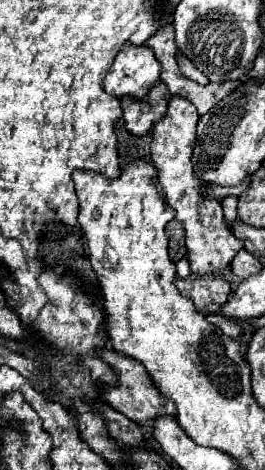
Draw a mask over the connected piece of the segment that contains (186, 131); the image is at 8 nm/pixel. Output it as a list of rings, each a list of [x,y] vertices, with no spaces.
[[[172,97],[168,105],[168,113],[162,121],[154,125],[152,143],[150,143],[150,159],[158,169],[158,181],[162,185],[166,203],[176,211],[176,219],[186,229],[186,247],[188,247],[188,261],[192,273],[200,275],[216,275],[222,273],[234,255],[242,249],[242,241],[238,241],[224,215],[218,201],[208,199],[202,193],[202,179],[194,175],[192,167],[192,151],[196,141],[196,123],[200,115],[196,113],[194,105],[182,97]]]

